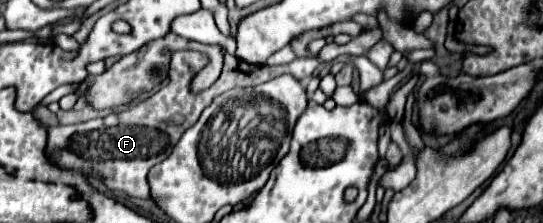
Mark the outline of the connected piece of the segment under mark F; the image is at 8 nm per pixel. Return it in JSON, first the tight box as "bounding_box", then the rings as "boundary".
{"bounding_box":[44,27,382,199],"boundary":[[[380,27],[374,29],[364,29],[360,37],[352,39],[346,45],[336,45],[336,43],[326,43],[322,47],[322,51],[316,57],[300,57],[294,59],[288,65],[276,65],[276,67],[268,67],[268,65],[260,65],[260,69],[256,65],[248,65],[242,63],[238,57],[226,53],[224,59],[224,69],[218,77],[218,81],[198,93],[192,95],[188,85],[194,73],[198,73],[204,63],[206,57],[198,51],[176,51],[172,55],[170,61],[170,83],[166,87],[162,87],[158,93],[154,93],[152,97],[148,97],[146,101],[126,109],[126,111],[118,111],[118,113],[110,113],[106,117],[100,119],[92,119],[86,123],[78,123],[78,125],[58,125],[58,127],[44,127],[48,133],[48,141],[46,141],[46,159],[60,167],[60,169],[68,169],[68,171],[76,171],[82,173],[86,177],[98,177],[110,191],[116,193],[124,193],[126,197],[138,197],[138,199],[148,199],[150,197],[150,189],[148,189],[148,181],[146,175],[150,171],[150,167],[154,167],[156,163],[160,163],[162,159],[166,159],[172,151],[172,147],[178,143],[178,139],[182,137],[182,133],[192,127],[200,113],[214,101],[214,97],[218,97],[224,91],[230,91],[234,87],[254,87],[260,85],[264,81],[270,81],[278,75],[290,73],[292,77],[296,77],[298,81],[310,77],[314,73],[314,69],[326,61],[334,61],[340,55],[362,55],[364,51],[368,51],[374,43],[378,43],[382,39],[382,31]]]}

